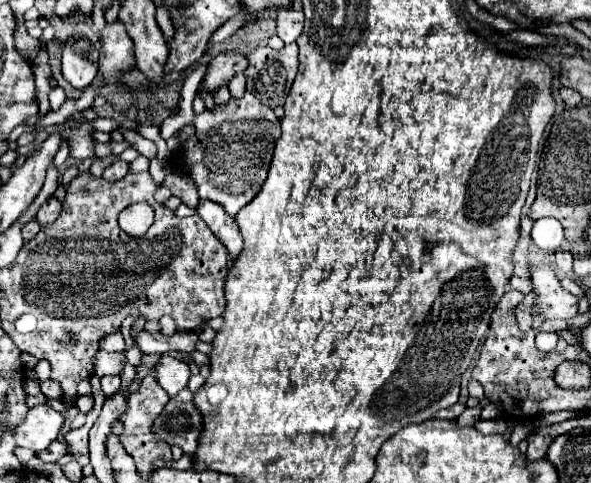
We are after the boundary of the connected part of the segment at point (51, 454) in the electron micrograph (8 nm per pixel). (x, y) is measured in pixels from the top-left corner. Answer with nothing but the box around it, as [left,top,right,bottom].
[38,442,66,462]

